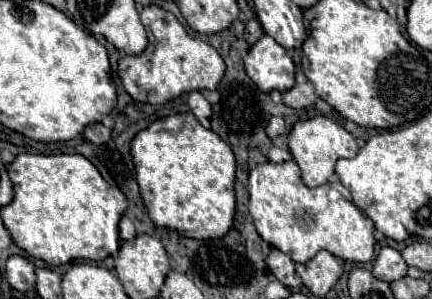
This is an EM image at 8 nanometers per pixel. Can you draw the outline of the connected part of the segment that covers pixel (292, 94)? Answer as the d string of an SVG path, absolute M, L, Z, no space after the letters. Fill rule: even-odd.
M298 66L296 70L296 84L294 88L282 92L282 102L290 108L306 108L310 104L316 102L316 92L314 92L314 86L312 82L302 74L302 68Z

